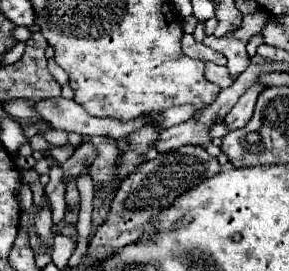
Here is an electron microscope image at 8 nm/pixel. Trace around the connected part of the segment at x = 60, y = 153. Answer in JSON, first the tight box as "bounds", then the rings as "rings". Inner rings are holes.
{"bounds":[49,143,75,163],"rings":[[[67,143],[67,145],[63,145],[63,147],[53,147],[49,153],[51,153],[51,157],[53,157],[57,163],[63,163],[63,161],[67,161],[67,159],[73,155],[73,151],[75,151],[75,147],[73,147],[71,143]]]}

